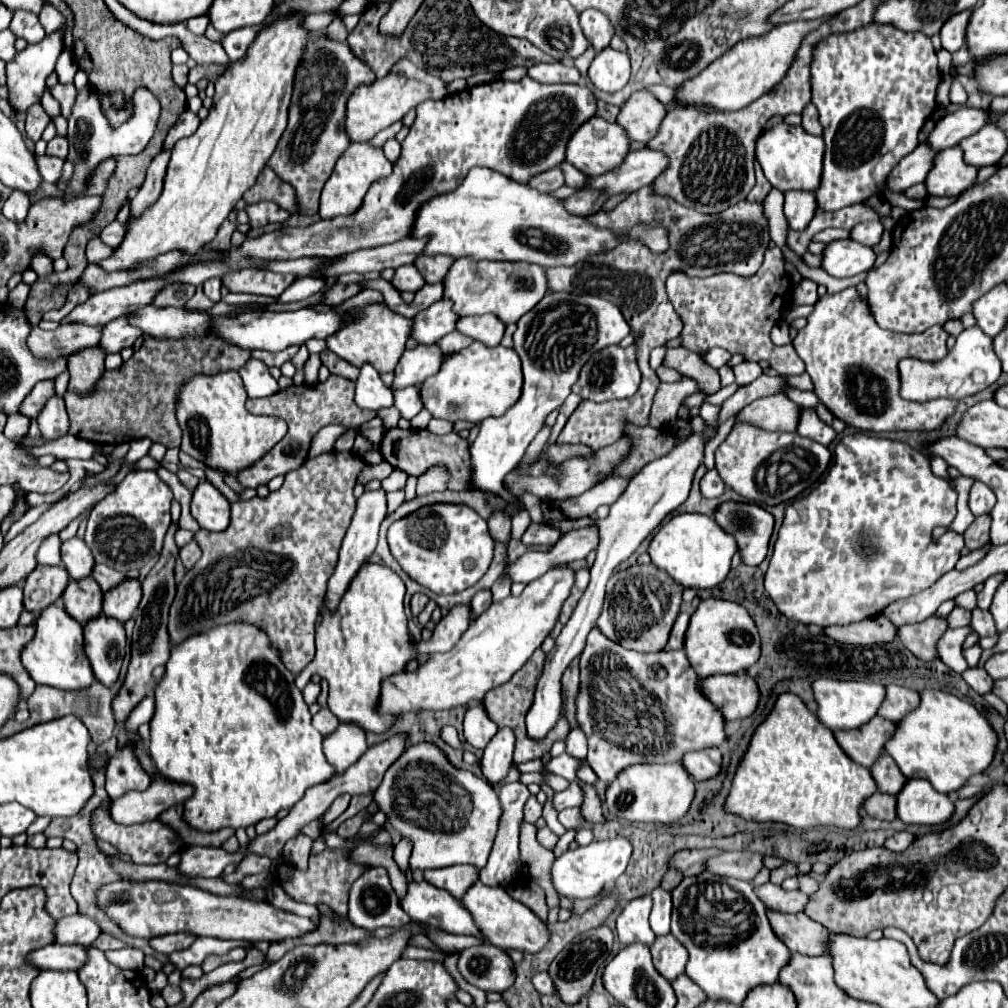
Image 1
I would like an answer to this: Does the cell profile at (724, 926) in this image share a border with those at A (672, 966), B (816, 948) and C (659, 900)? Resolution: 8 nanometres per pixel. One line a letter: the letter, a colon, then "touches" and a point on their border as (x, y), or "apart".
A: touches (684, 947)
B: touches (774, 932)
C: touches (671, 912)

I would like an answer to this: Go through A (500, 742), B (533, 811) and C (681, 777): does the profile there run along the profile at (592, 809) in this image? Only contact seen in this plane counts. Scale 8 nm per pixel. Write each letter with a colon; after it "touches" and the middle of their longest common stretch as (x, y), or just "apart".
A: apart
B: apart
C: touches (604, 809)

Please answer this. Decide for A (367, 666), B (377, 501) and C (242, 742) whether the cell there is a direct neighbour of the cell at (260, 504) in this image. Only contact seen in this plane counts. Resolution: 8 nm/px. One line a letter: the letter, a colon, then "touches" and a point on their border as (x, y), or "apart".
A: touches (314, 642)
B: touches (338, 554)
C: touches (258, 629)

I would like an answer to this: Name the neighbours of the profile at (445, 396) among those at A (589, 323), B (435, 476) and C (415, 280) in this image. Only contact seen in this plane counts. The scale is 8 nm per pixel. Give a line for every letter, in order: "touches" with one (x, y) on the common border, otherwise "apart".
A: touches (521, 388)
B: apart
C: apart

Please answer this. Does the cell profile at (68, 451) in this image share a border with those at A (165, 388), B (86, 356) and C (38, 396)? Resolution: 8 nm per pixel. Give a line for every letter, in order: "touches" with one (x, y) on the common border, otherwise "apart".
A: touches (81, 438)
B: apart
C: apart

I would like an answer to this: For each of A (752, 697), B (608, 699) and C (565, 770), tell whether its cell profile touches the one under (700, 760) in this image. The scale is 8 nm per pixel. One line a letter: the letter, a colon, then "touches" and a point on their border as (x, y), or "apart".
A: apart
B: touches (698, 749)
C: apart

